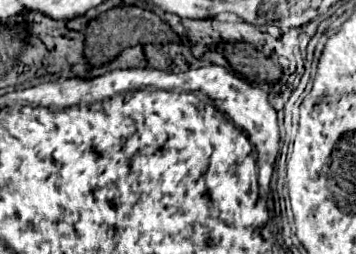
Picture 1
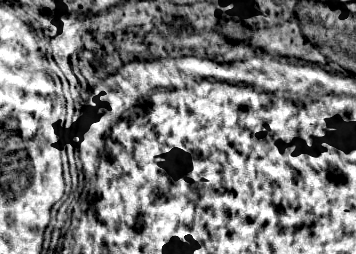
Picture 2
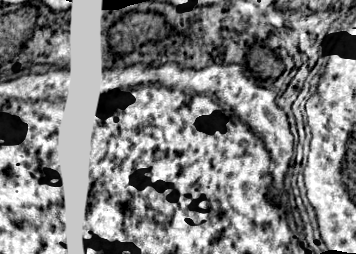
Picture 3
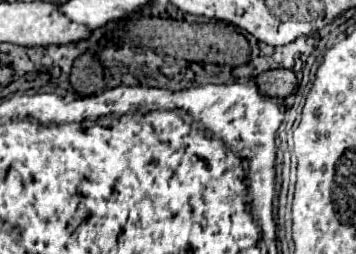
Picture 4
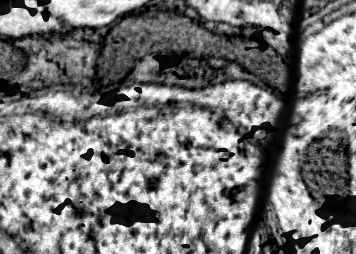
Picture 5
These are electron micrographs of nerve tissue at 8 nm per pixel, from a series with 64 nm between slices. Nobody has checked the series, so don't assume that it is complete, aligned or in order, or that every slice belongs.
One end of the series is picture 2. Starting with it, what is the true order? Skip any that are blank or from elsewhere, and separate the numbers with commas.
2, 3, 1, 5, 4

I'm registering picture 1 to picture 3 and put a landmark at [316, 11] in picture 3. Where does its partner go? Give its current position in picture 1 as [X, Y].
[300, 13]

